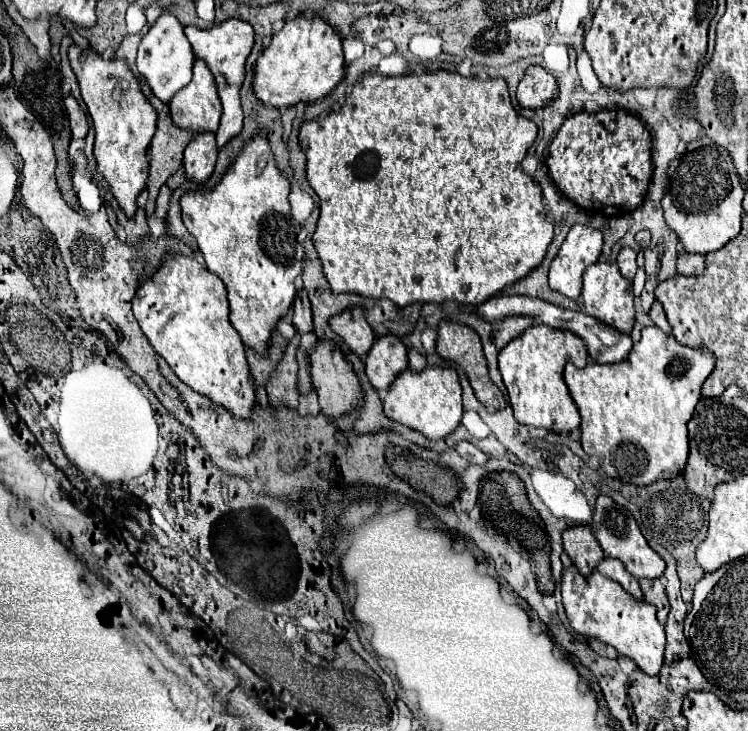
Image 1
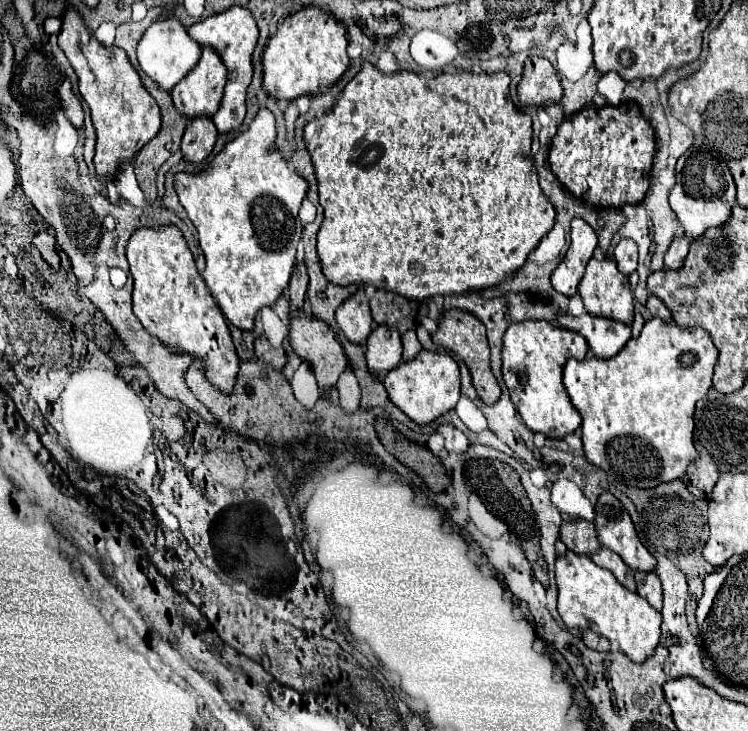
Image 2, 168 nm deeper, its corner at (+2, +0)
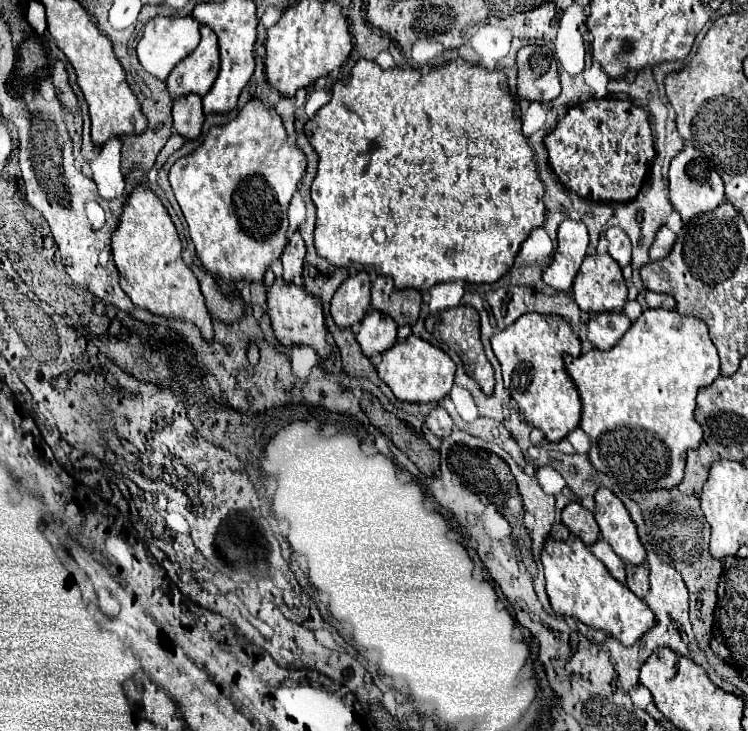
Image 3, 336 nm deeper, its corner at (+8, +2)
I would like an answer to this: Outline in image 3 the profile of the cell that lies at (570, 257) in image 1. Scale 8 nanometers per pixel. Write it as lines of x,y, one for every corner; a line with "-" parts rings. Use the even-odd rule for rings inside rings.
565,218
557,232
557,252
553,256
553,262
543,270
543,282
559,292
571,290
573,278
585,258
587,246
587,226
581,220

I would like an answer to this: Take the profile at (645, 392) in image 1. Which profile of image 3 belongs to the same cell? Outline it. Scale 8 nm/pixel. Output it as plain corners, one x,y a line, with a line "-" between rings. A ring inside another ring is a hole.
645,310
615,348
607,352
593,348
577,358
563,356
563,360
583,404
579,426
591,440
587,456
593,468
613,476
627,492
678,486
683,480
687,450
697,448
703,434
693,418
697,390
709,386
719,376
719,356
709,338
707,324
695,316
681,316
675,310

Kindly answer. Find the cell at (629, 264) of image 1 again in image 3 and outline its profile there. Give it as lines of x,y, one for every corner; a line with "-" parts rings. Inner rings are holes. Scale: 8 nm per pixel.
609,228
607,230
607,242
609,242
609,254
617,260
621,268
629,266
631,262
631,242
629,236
621,228

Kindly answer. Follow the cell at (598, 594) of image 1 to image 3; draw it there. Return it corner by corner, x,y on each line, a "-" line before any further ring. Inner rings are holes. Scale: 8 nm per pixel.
549,538
545,542
541,562
545,570
547,596
557,616
571,616
589,628
603,630
605,634
619,640
623,646
633,646
655,624
651,608
631,590
619,584
607,572
607,568
603,568
603,564
599,564
599,560
591,556
591,550
579,538
569,538
567,542

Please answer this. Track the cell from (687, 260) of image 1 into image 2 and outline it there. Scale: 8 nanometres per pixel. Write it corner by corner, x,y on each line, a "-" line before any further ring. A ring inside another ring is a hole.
685,236
683,238
675,238
671,242
667,254
665,254
665,268
669,268
669,270
681,268
681,262
685,260
685,254
689,252
689,244
691,244
691,240
685,238

